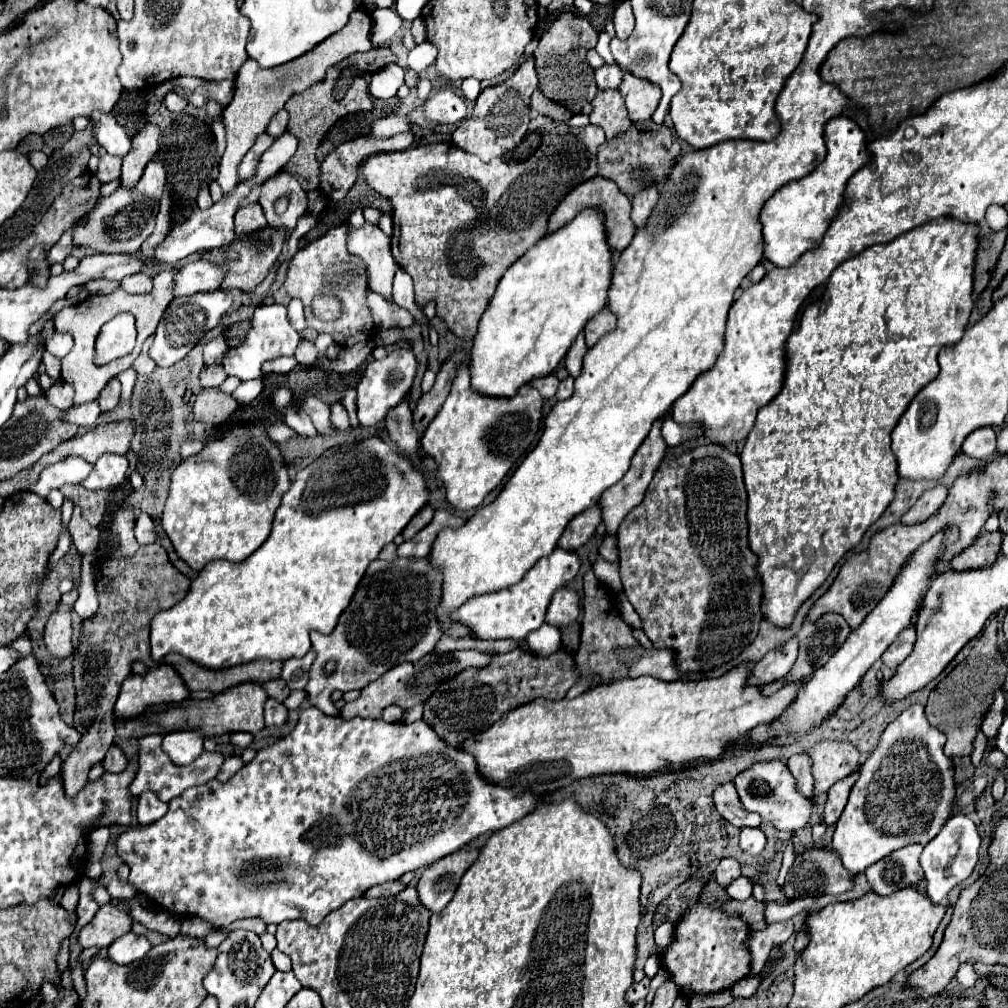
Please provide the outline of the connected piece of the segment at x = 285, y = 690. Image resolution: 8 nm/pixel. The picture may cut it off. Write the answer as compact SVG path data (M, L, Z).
M273 679L271 683L265 683L265 687L267 687L269 697L273 697L273 699L285 701L287 695L289 695L289 687L287 687L287 683L283 679Z

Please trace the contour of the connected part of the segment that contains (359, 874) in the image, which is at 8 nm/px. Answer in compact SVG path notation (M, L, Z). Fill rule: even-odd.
M307 707L301 711L297 727L287 737L257 751L255 759L243 765L227 783L219 783L217 779L211 779L205 785L193 787L181 793L179 797L171 799L167 815L161 817L159 821L145 827L143 825L129 827L129 831L121 833L117 839L117 855L121 857L123 863L129 865L131 869L129 883L135 887L135 891L147 895L153 901L153 905L157 905L157 909L163 913L177 915L177 917L195 915L211 923L213 927L225 927L243 917L259 917L267 925L269 923L277 925L285 919L303 919L309 925L319 925L329 911L339 909L349 899L361 897L369 887L385 881L395 881L403 873L429 867L437 859L465 847L475 837L515 823L543 799L541 795L533 795L533 793L515 795L509 789L505 791L503 787L489 785L481 781L473 765L475 761L471 755L461 753L457 747L449 747L445 741L441 741L435 735L435 731L425 721L415 721L409 725L385 723L383 719L361 719L361 717L343 721L339 717L329 717L321 713L317 707Z

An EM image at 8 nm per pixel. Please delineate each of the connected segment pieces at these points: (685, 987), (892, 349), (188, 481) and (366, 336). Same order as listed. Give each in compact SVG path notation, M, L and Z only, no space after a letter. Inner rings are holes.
M695 903L675 925L671 947L663 953L663 967L671 973L681 993L715 993L731 987L749 971L749 951L743 947L749 927L737 915L721 909L709 909L705 903Z
M939 217L937 221L929 221L925 225L919 225L911 229L909 233L901 235L899 239L885 243L885 245L871 245L859 255L847 259L841 263L829 277L827 289L821 297L821 301L805 307L799 331L793 331L785 343L785 379L781 393L771 399L765 407L761 407L755 427L751 429L747 443L741 451L741 463L743 463L743 478L747 495L749 495L749 545L751 551L759 557L757 571L763 579L763 613L765 617L777 625L777 627L789 627L793 621L793 615L797 613L799 605L829 577L837 561L853 549L863 533L869 529L871 523L879 519L879 515L885 511L885 507L893 499L893 489L897 483L897 461L891 451L891 431L897 425L899 417L911 403L911 399L935 379L939 373L937 365L937 353L945 345L953 345L963 337L965 325L969 321L969 313L973 309L973 267L975 267L975 255L979 247L979 225L977 223L961 223L951 217Z
M231 423L219 437L205 443L203 451L183 459L171 473L169 497L161 515L161 525L177 555L193 569L201 571L213 559L243 561L269 537L273 515L281 497L289 489L289 473L279 445L269 439L263 423Z
M333 227L321 239L299 249L289 263L283 287L287 289L289 297L297 297L303 301L309 327L313 327L319 333L329 333L337 345L352 347L359 341L373 339L373 321L371 321L369 311L365 309L365 267L357 257L349 255L345 247L343 227ZM315 295L337 297L341 301L341 315L331 321L317 319L311 311L311 301Z

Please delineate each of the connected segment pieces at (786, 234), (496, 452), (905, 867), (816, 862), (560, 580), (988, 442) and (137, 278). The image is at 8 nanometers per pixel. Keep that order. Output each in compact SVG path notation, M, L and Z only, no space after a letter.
M839 115L825 123L825 159L803 179L791 181L781 187L771 199L765 201L759 223L763 227L765 249L763 255L775 267L791 267L799 257L811 249L817 249L835 217L839 205L843 203L843 193L849 177L867 163L867 143L863 131L847 117Z
M457 363L457 375L451 383L451 391L447 395L447 401L443 409L435 415L435 419L429 423L421 447L423 451L433 457L437 463L437 475L443 481L447 501L453 509L457 511L471 511L483 503L487 493L491 493L503 477L509 473L513 467L515 459L523 459L527 451L533 449L539 427L541 427L541 407L543 407L543 397L539 395L537 389L531 385L523 385L515 397L489 397L481 395L471 387L471 373L469 373L469 363Z
M919 844L905 846L901 851L881 859L881 863L869 867L865 875L873 891L877 895L891 895L915 885L923 877L923 869L919 867L919 855L923 848Z
M809 849L795 857L793 867L783 883L787 899L821 897L825 893L839 895L853 887L851 875L841 867L841 861L831 849Z
M557 547L549 557L539 559L527 573L525 579L515 583L513 587L501 589L491 595L479 595L469 599L459 611L453 613L453 619L465 623L477 639L515 639L523 641L527 633L539 629L543 625L545 611L555 591L565 587L575 579L581 569L581 557L573 551L565 551Z
M983 427L983 429L973 431L965 439L961 451L965 455L969 455L969 457L975 457L975 459L989 459L997 451L997 435L995 435L995 431L991 427Z
M135 273L121 281L121 289L127 293L145 293L151 291L151 277L147 273Z

